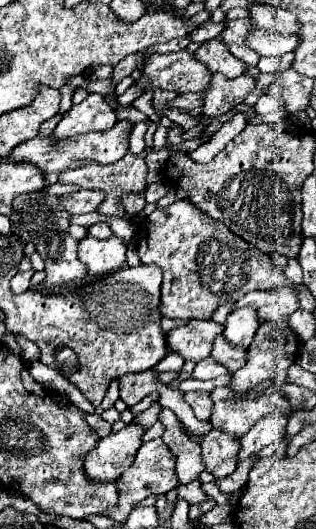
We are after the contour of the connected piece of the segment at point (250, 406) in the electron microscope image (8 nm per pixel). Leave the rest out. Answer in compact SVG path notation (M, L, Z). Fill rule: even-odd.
M281 392L271 396L261 396L255 400L237 400L237 402L221 400L215 402L213 406L211 424L213 428L221 428L223 432L239 440L245 432L249 432L249 428L253 428L253 424L257 424L257 420L261 420L261 416L267 416L277 410L285 412L285 416L295 414L295 408L291 406L289 398Z

